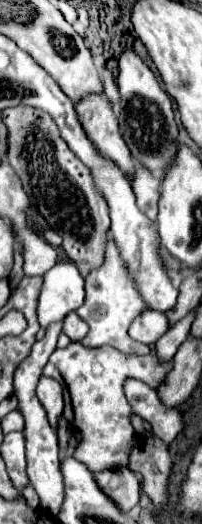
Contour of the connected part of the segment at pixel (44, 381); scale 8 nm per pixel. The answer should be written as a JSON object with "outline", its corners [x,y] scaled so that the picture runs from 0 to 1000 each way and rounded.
{"outline":[[[203,718],[183,733],[183,760],[213,771],[243,809],[262,821],[292,817],[292,798],[312,790],[312,752],[302,752],[302,733],[262,721]]]}

